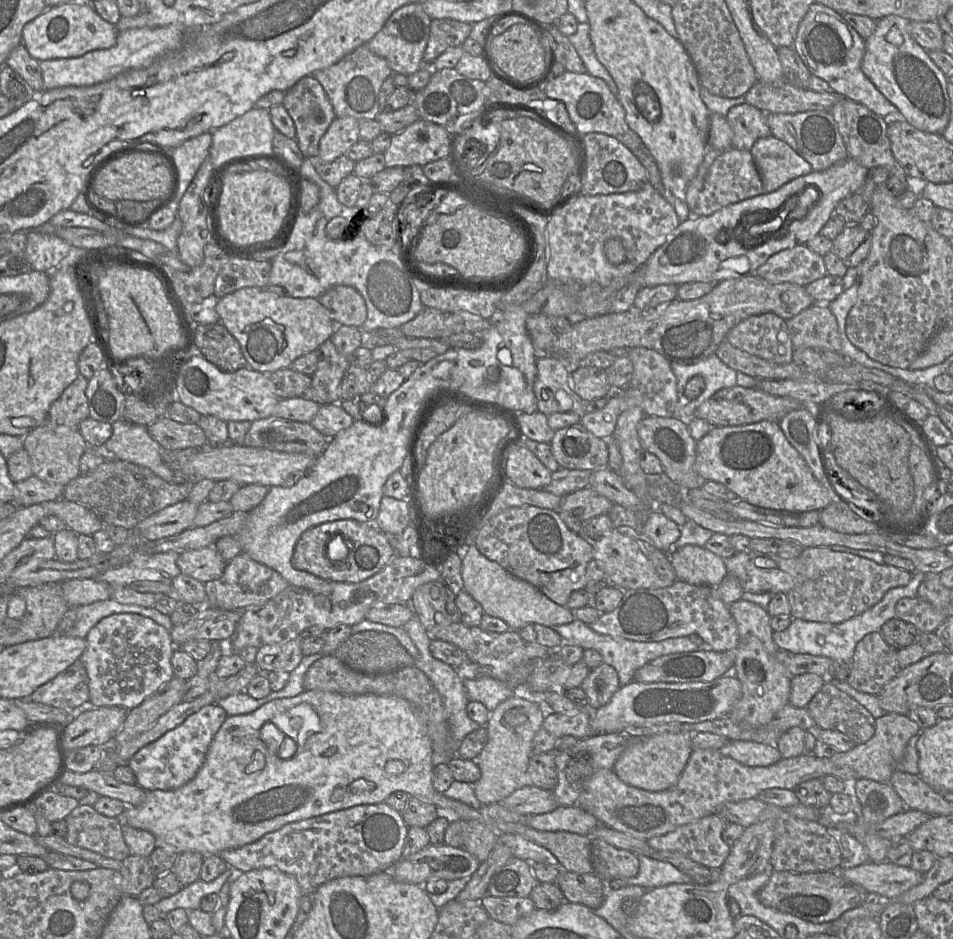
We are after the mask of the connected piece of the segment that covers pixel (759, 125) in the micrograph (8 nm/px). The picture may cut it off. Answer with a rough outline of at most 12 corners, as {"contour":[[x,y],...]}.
{"contour":[[745,102],[726,119],[733,148],[750,150],[771,135],[766,113]]}

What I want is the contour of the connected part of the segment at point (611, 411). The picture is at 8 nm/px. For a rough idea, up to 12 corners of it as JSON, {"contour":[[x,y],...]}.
{"contour":[[627,349],[629,384],[580,424],[603,440],[638,406],[671,417],[679,400],[671,362],[652,349]]}

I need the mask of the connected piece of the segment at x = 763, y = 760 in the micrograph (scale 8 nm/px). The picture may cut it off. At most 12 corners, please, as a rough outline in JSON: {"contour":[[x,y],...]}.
{"contour":[[728,741],[719,751],[749,767],[782,759],[775,744]]}

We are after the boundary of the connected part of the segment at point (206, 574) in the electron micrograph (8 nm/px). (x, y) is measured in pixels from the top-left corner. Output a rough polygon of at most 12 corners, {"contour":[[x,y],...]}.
{"contour":[[214,545],[181,553],[180,572],[201,583],[226,565]]}

